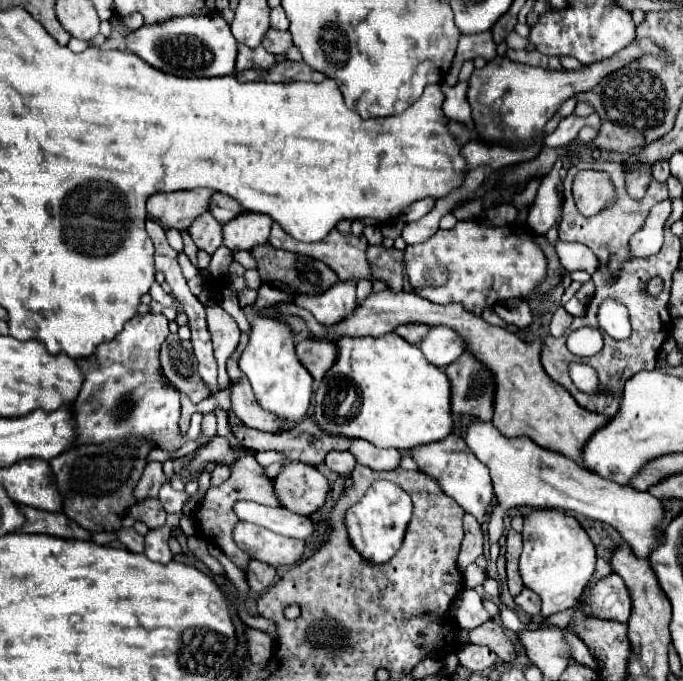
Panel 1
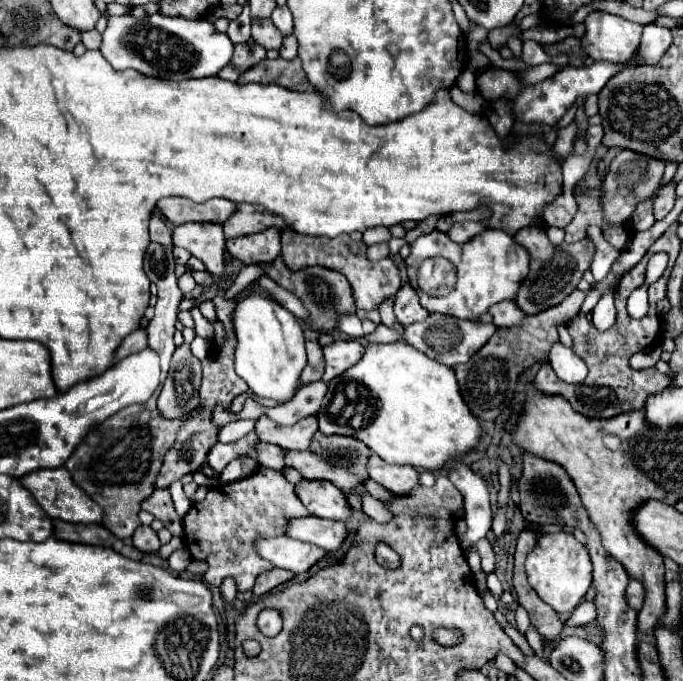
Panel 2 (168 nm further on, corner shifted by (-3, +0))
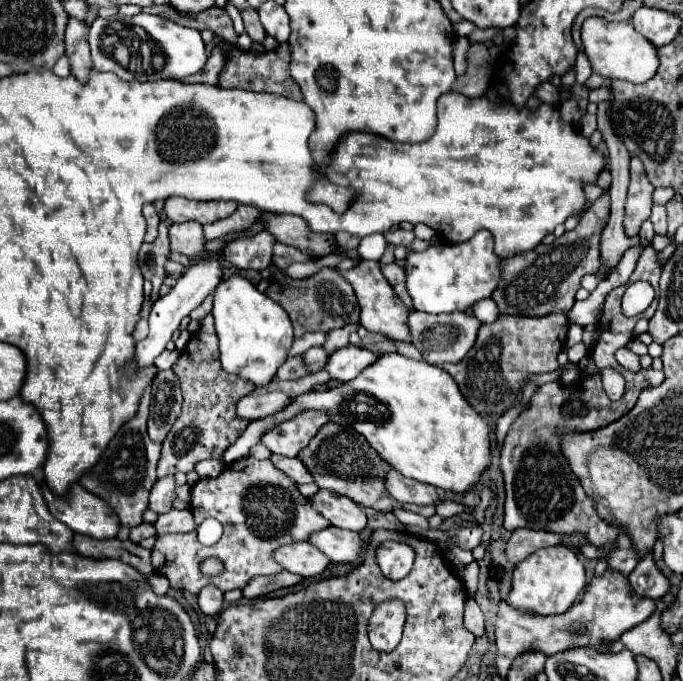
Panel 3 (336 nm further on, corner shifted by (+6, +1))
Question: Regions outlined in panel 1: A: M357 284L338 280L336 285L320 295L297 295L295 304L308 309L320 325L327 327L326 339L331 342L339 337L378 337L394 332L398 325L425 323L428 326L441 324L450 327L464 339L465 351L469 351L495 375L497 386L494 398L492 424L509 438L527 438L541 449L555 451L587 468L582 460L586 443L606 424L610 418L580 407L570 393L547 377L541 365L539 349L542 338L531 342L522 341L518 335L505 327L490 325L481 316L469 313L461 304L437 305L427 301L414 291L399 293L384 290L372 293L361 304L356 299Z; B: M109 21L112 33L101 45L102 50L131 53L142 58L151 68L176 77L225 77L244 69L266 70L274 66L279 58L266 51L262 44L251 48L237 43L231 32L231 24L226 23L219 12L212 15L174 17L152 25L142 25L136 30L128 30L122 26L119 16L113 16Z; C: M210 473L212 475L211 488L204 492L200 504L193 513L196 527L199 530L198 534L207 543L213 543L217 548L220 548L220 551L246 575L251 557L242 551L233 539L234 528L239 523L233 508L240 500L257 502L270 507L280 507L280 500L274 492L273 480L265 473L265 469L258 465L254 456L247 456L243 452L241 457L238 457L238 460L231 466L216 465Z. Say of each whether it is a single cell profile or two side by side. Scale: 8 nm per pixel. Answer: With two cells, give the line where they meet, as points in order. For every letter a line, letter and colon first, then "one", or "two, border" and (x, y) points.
A: two, border (357, 304), (354, 310), (339, 322), (326, 326)
B: two, border (239, 44), (236, 47), (235, 72)
C: two, border (231, 466), (227, 479), (211, 488)

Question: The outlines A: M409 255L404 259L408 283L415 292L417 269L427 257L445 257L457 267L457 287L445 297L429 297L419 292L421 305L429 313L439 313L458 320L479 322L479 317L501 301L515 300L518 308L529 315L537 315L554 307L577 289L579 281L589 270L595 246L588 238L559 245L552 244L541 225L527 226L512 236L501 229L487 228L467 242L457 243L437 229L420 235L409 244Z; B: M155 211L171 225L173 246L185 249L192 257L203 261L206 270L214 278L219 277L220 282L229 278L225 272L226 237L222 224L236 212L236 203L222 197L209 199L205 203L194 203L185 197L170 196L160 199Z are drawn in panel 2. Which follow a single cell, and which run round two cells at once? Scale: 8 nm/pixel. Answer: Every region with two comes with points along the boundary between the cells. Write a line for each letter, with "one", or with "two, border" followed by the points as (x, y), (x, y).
A: two, border (514, 236), (513, 239), (528, 252), (529, 270), (520, 282), (516, 297), (513, 299)
B: two, border (221, 224), (209, 221), (190, 221), (172, 227)

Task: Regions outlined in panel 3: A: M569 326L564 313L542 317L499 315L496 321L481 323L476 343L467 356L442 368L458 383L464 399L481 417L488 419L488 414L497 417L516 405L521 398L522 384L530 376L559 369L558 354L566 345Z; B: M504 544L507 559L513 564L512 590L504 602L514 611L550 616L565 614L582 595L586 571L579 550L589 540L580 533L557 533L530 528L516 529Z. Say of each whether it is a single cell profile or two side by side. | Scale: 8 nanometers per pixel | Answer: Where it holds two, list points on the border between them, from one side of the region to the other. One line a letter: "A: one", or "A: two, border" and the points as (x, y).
A: one
B: two, border (577, 552), (563, 544), (541, 547), (514, 565)

